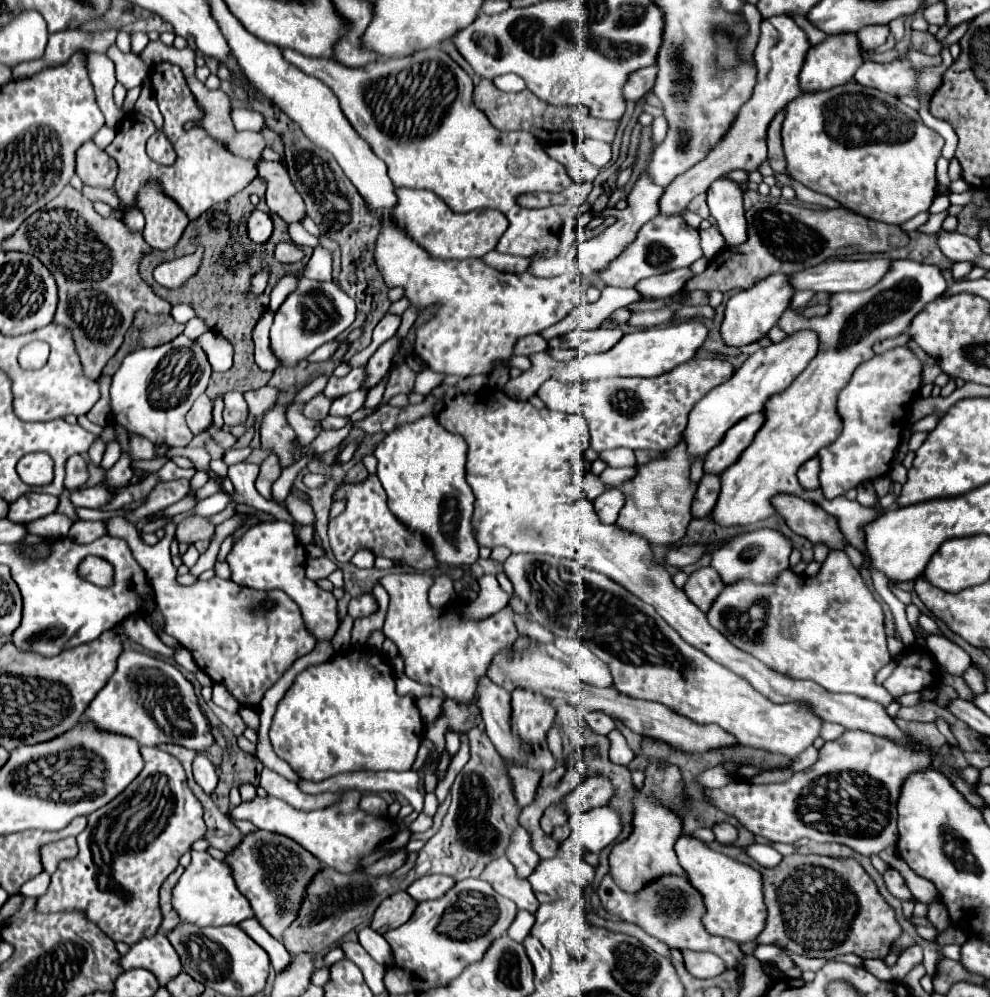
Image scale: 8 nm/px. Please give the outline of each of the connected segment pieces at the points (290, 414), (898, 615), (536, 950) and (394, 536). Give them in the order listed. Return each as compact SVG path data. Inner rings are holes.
M291 402L289 405L286 418L288 423L293 427L300 443L303 447L306 447L311 443L315 437L321 432L322 428L319 422L309 420L302 413L300 413L304 407L304 404Z
M894 260L890 266L890 272L870 290L832 294L830 298L832 310L824 318L798 318L798 314L794 312L786 312L790 314L786 318L786 314L782 314L782 318L778 320L778 328L782 328L786 334L794 334L806 328L818 332L820 336L818 354L786 390L774 394L764 404L766 424L762 426L762 430L758 430L754 442L742 452L742 456L720 474L722 492L710 514L712 522L718 526L748 526L748 524L756 524L776 514L772 506L774 496L794 494L798 498L806 498L818 504L828 514L836 516L846 540L864 556L864 562L868 564L868 570L872 574L874 588L882 596L882 600L890 606L894 620L896 620L898 636L906 648L914 646L914 640L916 640L906 620L906 612L904 612L906 606L890 592L888 578L882 572L874 570L874 566L870 564L870 556L866 552L866 544L864 544L864 528L870 522L874 522L882 512L874 508L864 508L858 502L848 500L846 496L826 500L822 496L822 490L806 492L798 484L796 470L806 460L814 458L822 446L838 438L842 430L842 420L838 418L838 412L834 408L836 396L842 390L842 386L846 386L846 382L850 380L858 364L874 356L872 344L906 332L910 326L910 320L918 314L918 310L922 310L926 304L938 298L944 290L946 290L946 280L936 266L920 264L912 260Z
M528 936L524 940L524 948L526 948L526 954L532 962L532 968L534 968L534 974L538 974L542 980L550 976L550 966L552 966L552 960L550 960L550 952L532 936Z
M368 476L366 482L356 484L356 486L344 484L344 486L340 486L336 496L348 498L346 510L340 516L336 516L334 520L330 520L330 528L328 528L330 548L334 552L336 562L340 562L340 564L350 562L350 558L356 554L358 548L368 548L376 556L398 560L400 564L406 564L420 572L426 572L438 564L434 554L430 552L428 544L420 536L414 536L406 526L402 526L396 520L396 516L388 510L386 492L380 486L378 476Z

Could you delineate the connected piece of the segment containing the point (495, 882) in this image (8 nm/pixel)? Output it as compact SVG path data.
M498 858L490 862L484 872L480 874L482 880L494 886L498 894L511 899L519 909L524 909L535 914L539 907L539 902L532 891L528 880L521 880L517 877L516 870L510 860Z

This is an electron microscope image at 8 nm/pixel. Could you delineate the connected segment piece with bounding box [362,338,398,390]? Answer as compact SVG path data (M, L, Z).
M390 338L388 342L384 342L374 354L372 358L368 360L368 366L364 368L366 370L366 378L362 382L362 388L364 390L372 390L374 386L378 386L382 382L382 378L388 374L390 370L390 360L394 356L398 348L398 340L396 338Z

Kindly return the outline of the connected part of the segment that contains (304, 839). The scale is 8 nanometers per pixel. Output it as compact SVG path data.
M346 790L342 792L342 802L338 802L336 806L302 812L278 798L266 796L266 798L254 798L252 802L242 802L240 806L232 808L230 816L234 820L250 820L262 830L278 832L282 836L292 838L308 852L312 852L320 862L338 872L354 872L358 862L364 856L368 856L376 848L376 844L382 844L392 836L388 820L362 812L359 808L360 799L361 793L357 790Z

